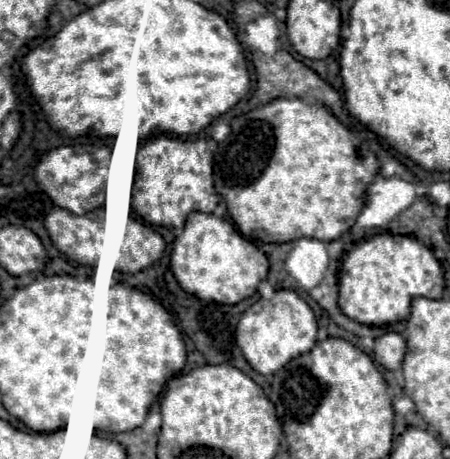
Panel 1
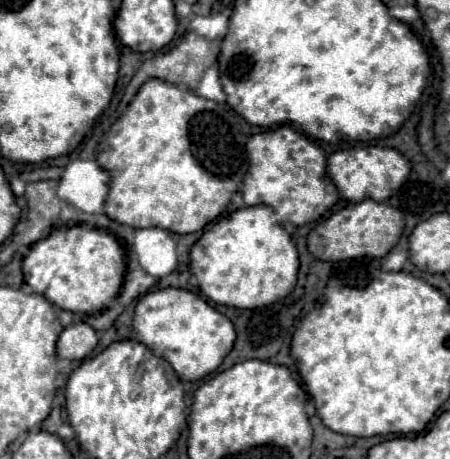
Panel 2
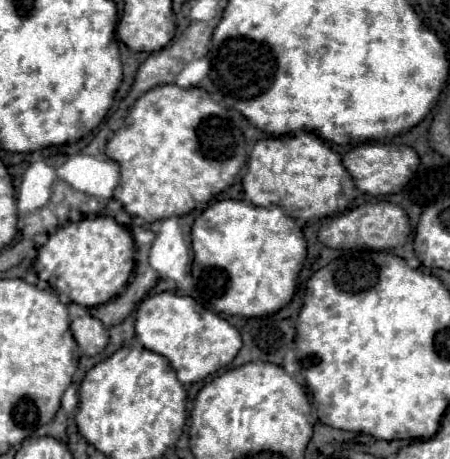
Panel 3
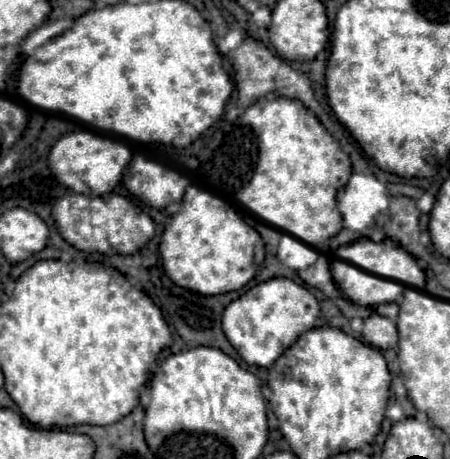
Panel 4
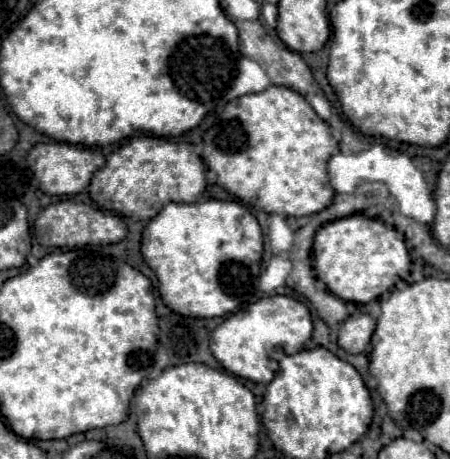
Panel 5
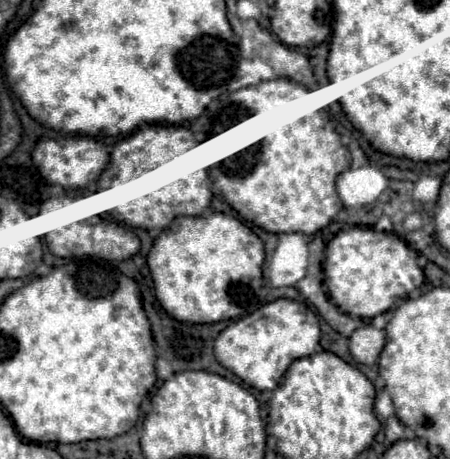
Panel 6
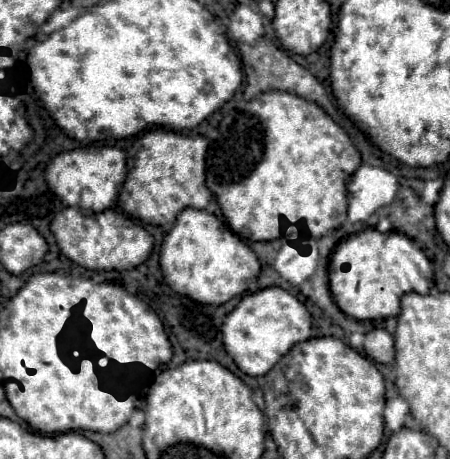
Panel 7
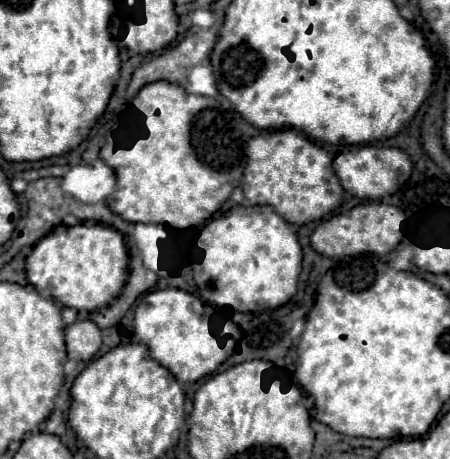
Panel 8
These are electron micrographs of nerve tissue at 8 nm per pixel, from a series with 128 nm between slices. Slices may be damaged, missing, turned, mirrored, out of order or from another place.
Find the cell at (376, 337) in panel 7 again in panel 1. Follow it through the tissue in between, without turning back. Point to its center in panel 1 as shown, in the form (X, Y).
(389, 350)

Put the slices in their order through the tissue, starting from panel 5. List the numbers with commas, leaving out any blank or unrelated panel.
5, 3, 6, 8, 2, 4, 7, 1

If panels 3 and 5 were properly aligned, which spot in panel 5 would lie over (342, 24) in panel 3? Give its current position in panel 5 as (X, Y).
(107, 24)

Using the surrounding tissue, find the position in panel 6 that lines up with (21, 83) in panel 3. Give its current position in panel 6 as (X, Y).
(429, 86)

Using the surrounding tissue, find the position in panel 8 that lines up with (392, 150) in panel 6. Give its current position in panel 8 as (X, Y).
(59, 145)

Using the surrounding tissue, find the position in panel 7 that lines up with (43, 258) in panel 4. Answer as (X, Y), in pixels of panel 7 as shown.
(39, 269)

